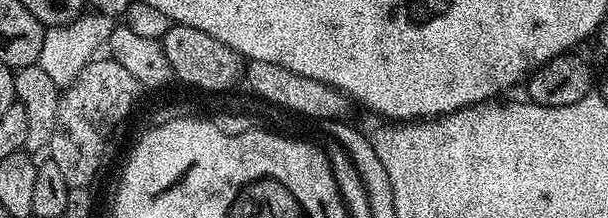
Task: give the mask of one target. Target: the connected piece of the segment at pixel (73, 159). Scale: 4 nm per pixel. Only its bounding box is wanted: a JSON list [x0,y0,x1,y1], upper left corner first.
[48,58,140,187]

